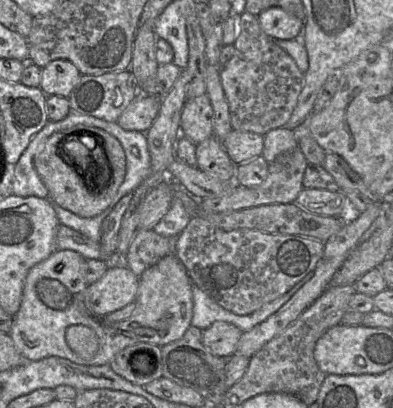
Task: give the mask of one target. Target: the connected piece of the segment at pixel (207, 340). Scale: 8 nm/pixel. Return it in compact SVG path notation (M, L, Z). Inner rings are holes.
M218 321L202 331L202 343L212 354L229 358L234 355L242 333L235 325Z

